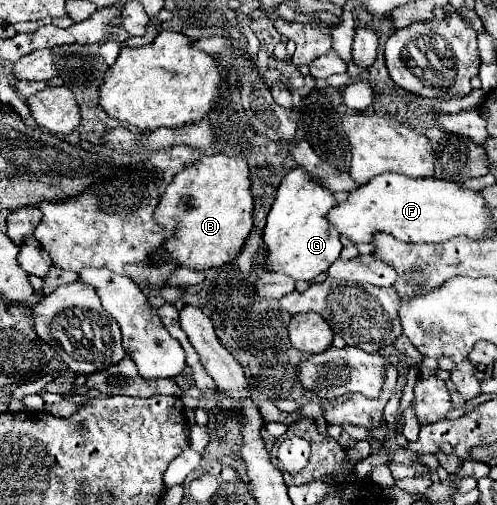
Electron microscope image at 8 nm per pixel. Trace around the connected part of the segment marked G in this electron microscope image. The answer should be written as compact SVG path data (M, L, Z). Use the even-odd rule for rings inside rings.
M303 168L291 170L277 190L275 202L267 216L263 242L267 246L267 268L283 272L295 280L313 282L315 276L327 272L327 268L339 258L341 242L335 226L327 224L327 212L337 206L329 188L319 184Z

